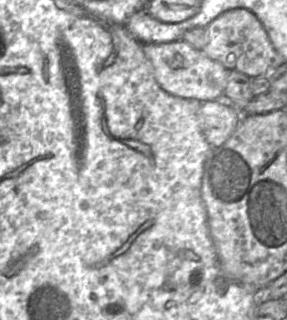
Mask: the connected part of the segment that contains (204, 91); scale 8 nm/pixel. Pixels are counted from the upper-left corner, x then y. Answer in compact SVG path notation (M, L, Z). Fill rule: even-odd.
M180 39L162 44L144 43L143 52L153 65L157 83L167 93L199 102L223 98L229 70L209 58L202 50L197 50Z

